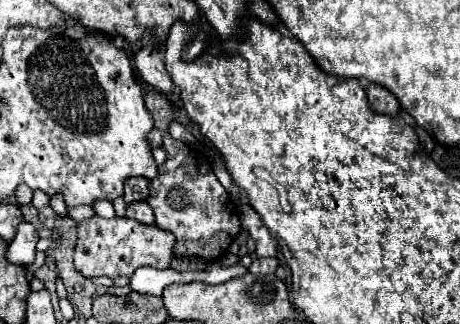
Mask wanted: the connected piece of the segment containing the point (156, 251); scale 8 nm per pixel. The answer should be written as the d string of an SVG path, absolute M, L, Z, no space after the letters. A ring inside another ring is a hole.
M94 216L90 220L78 222L78 244L74 250L74 266L84 278L98 276L132 276L140 266L152 268L170 268L174 258L174 234L166 232L158 226L146 226L130 218L100 218Z

